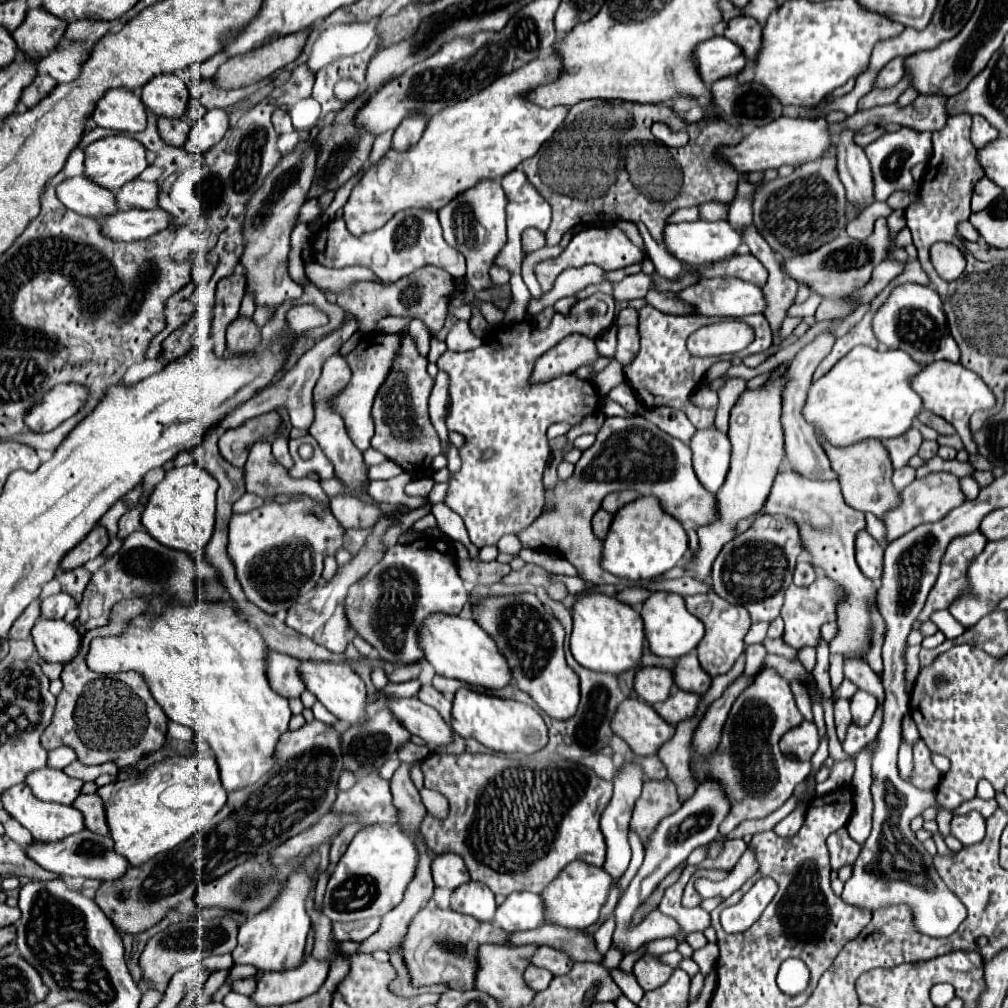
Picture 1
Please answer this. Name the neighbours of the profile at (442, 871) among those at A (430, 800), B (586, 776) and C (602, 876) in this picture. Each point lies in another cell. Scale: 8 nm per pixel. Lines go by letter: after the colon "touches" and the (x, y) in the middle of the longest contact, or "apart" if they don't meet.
A: apart
B: touches (461, 859)
C: apart

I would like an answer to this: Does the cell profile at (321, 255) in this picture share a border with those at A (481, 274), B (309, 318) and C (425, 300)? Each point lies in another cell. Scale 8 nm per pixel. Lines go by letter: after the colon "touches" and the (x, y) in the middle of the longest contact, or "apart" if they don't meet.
A: touches (451, 245)
B: apart
C: touches (421, 268)

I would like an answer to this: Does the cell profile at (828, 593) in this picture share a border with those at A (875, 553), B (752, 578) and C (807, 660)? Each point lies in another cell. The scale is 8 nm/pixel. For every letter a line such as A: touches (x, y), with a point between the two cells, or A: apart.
A: apart
B: touches (783, 599)
C: touches (805, 645)

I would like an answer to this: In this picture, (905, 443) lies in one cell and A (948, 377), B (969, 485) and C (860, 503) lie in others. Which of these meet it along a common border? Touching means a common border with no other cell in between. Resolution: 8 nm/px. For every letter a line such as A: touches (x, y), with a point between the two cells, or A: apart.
A: apart
B: apart
C: touches (887, 453)

